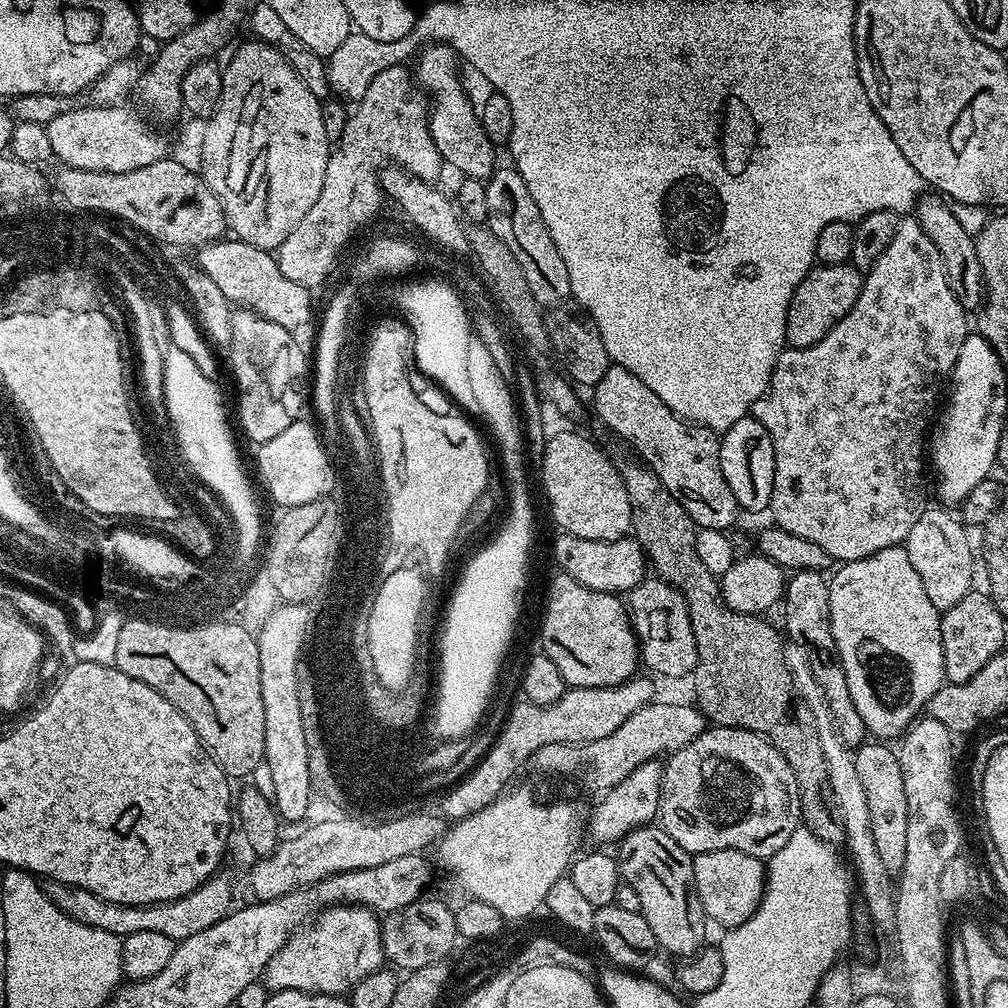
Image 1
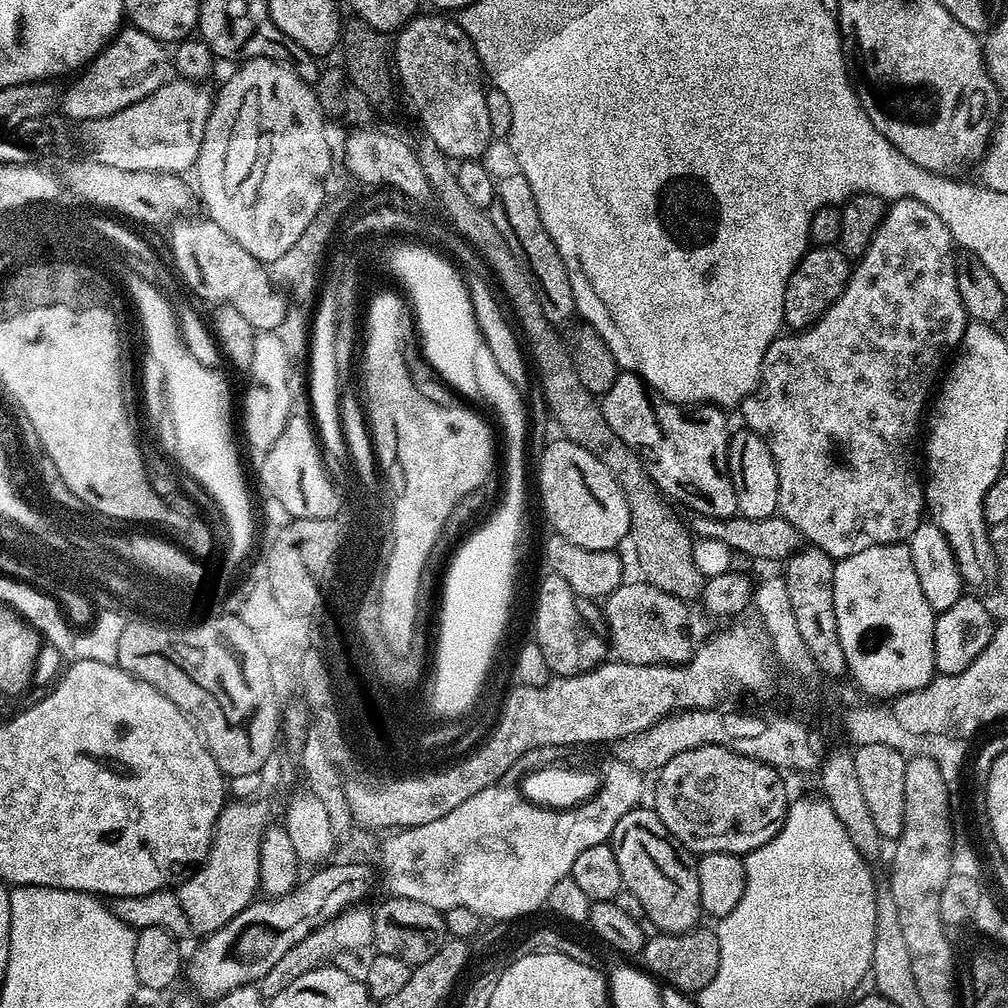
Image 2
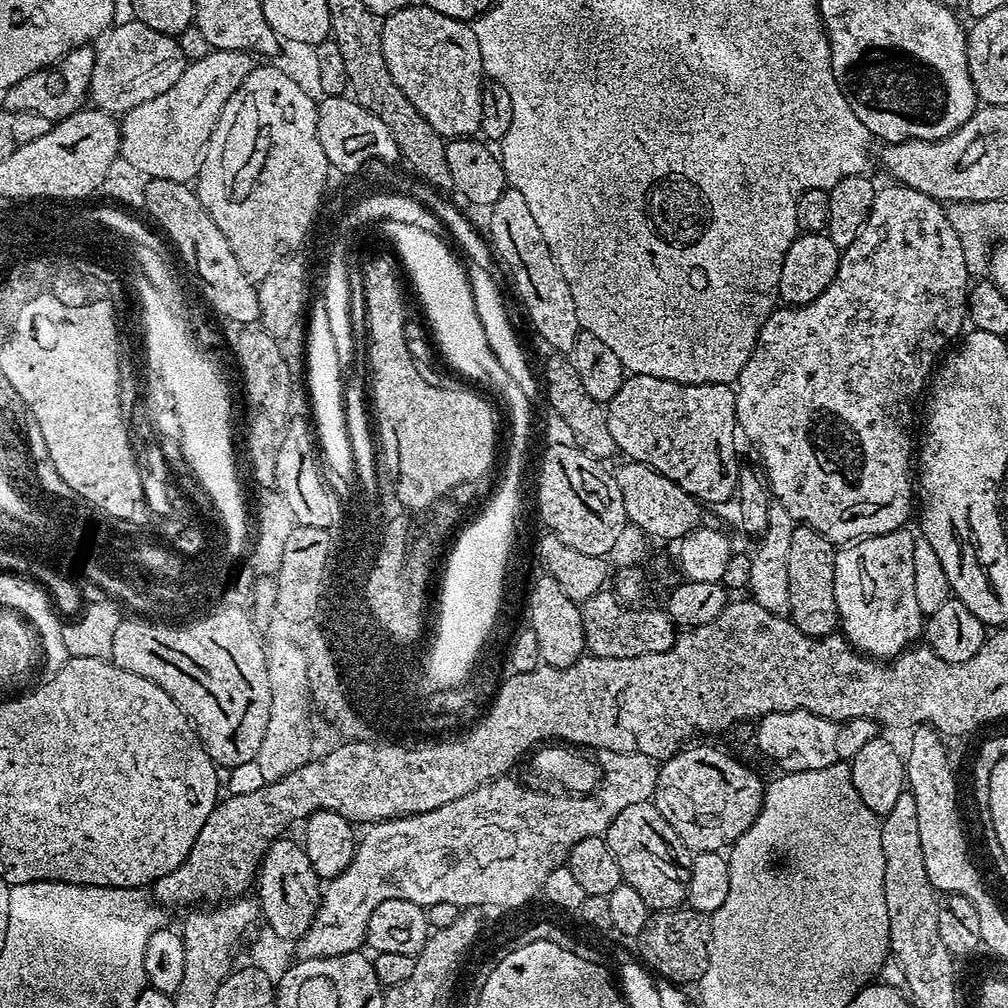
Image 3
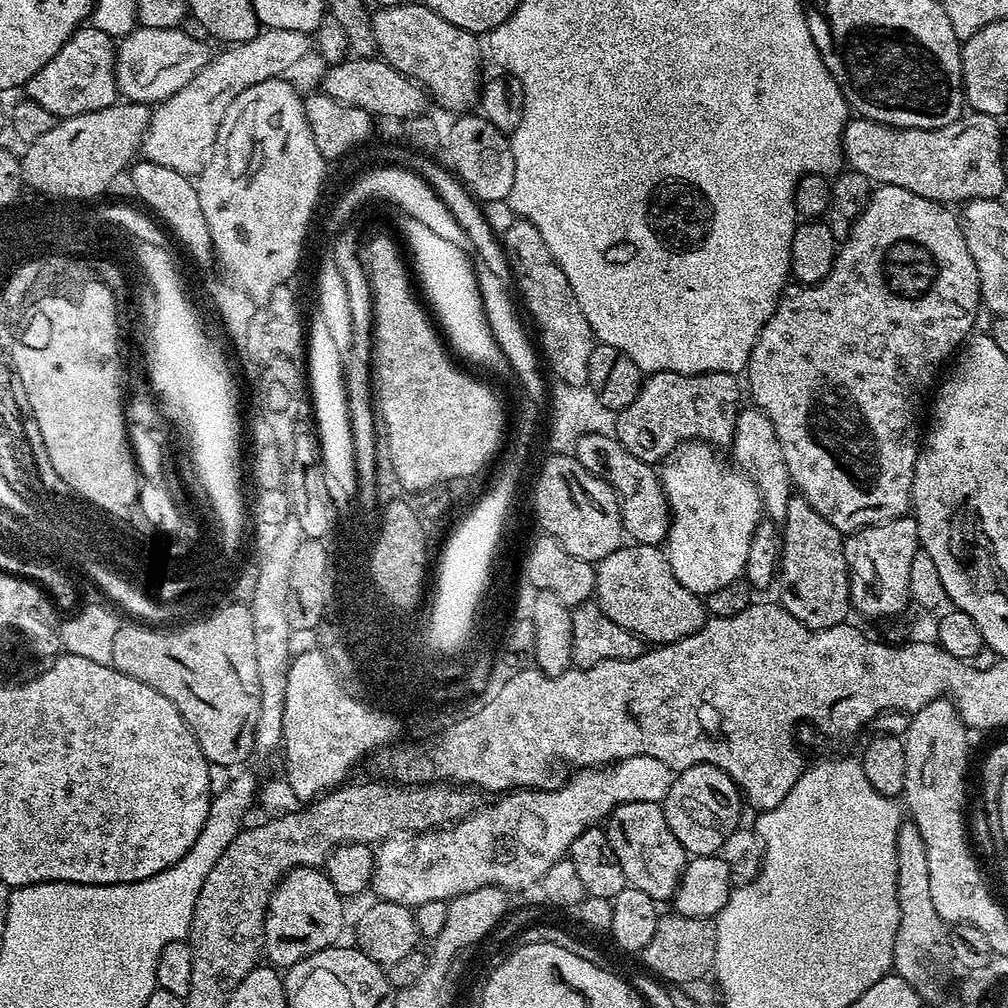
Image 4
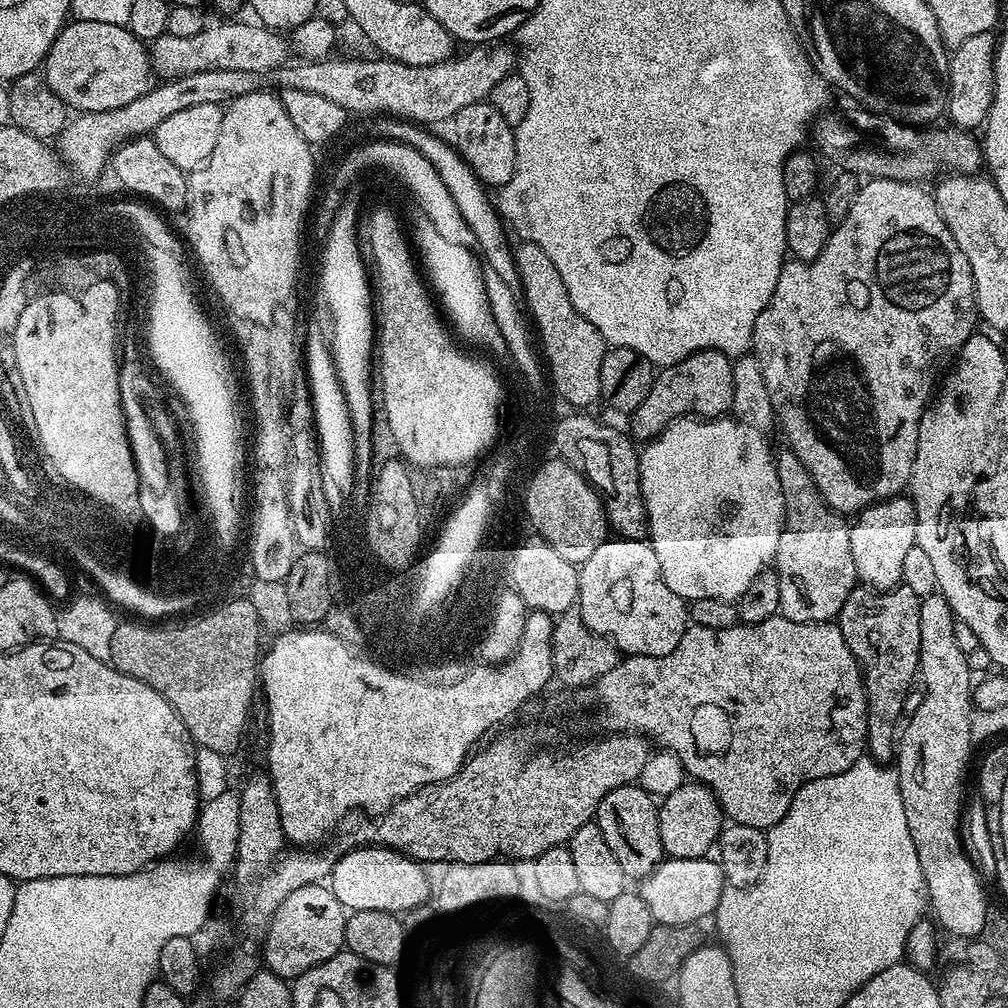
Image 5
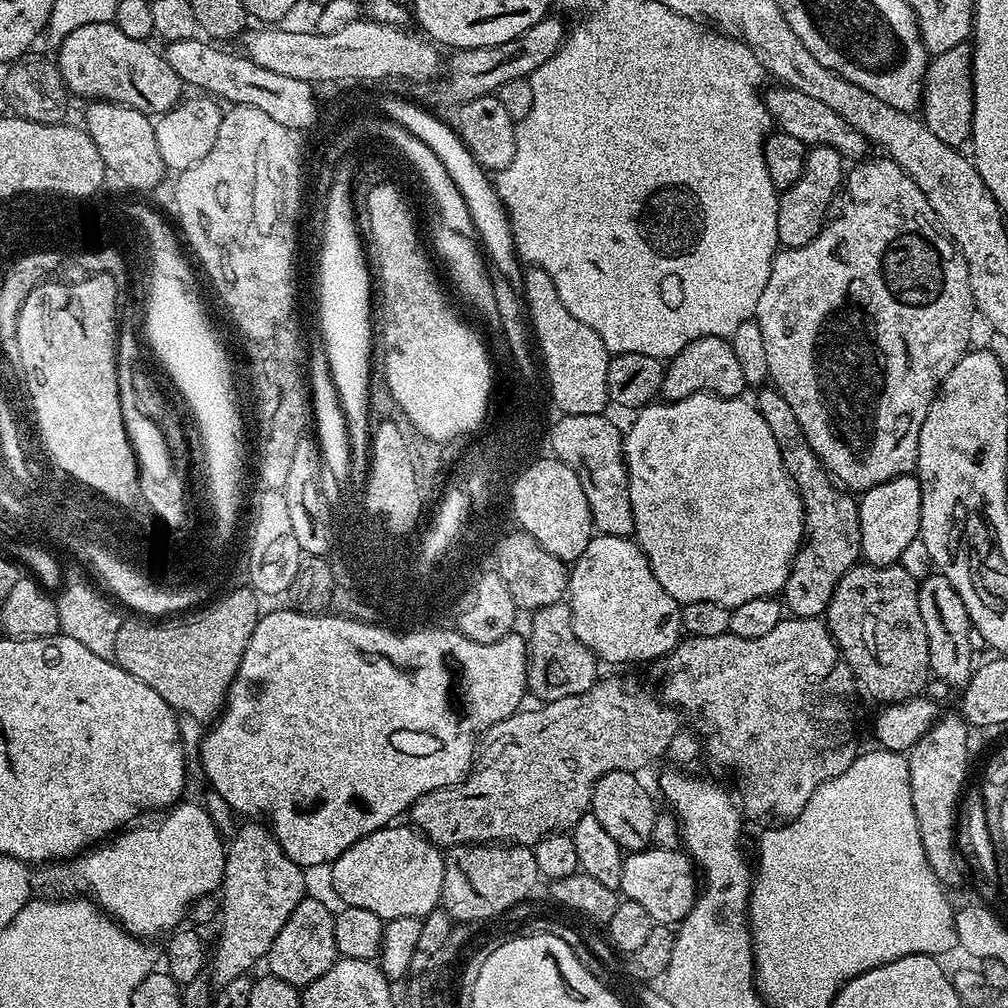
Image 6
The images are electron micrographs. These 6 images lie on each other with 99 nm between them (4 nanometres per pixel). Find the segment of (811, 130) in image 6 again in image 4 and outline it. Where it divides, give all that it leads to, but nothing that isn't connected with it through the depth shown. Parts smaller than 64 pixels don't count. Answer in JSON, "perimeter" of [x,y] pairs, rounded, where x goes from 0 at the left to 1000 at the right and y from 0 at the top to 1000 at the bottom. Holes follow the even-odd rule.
{"perimeter":[[[966,110],[934,127],[888,127],[845,117],[835,137],[837,158],[844,170],[855,173],[866,184],[895,185],[895,188],[903,188],[903,192],[931,198],[938,204],[962,198],[986,198],[995,195],[996,190],[992,123],[989,116]]]}

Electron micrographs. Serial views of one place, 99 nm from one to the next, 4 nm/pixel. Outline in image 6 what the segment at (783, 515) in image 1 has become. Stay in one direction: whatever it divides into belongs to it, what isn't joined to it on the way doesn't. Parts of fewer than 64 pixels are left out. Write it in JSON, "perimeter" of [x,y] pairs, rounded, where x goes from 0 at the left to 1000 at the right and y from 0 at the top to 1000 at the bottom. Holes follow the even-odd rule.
{"perimeter":[[[880,157],[861,158],[854,158],[846,166],[850,167],[840,172],[837,211],[829,218],[821,218],[815,229],[800,244],[771,249],[764,264],[764,276],[760,276],[760,288],[756,288],[756,296],[752,296],[748,314],[752,327],[756,327],[765,384],[772,386],[776,395],[780,395],[784,407],[788,407],[788,415],[792,415],[792,423],[796,423],[796,431],[800,431],[800,437],[804,438],[815,462],[830,480],[846,490],[855,490],[888,472],[908,469],[911,458],[911,431],[915,431],[915,419],[919,419],[923,399],[928,395],[938,371],[946,367],[948,360],[956,354],[965,340],[966,303],[956,253],[935,229],[919,192],[911,188],[899,169],[895,169],[895,165]]]}

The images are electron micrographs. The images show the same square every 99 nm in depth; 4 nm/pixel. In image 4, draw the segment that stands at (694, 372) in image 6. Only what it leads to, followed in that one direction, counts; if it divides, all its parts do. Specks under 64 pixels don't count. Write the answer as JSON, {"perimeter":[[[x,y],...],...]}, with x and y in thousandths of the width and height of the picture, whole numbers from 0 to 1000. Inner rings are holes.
{"perimeter":[[[649,369],[646,370],[636,380],[633,387],[633,395],[629,395],[629,399],[625,399],[625,403],[621,403],[613,410],[611,414],[611,429],[610,434],[617,438],[617,442],[621,442],[621,446],[625,446],[625,450],[629,450],[629,454],[637,454],[641,459],[651,462],[663,455],[676,440],[680,438],[701,438],[707,442],[725,441],[728,431],[730,430],[730,412],[734,410],[736,398],[734,398],[734,385],[736,389],[736,381],[734,381],[729,372],[724,369],[697,369],[691,373],[682,373],[681,371],[669,371],[668,369]]]}

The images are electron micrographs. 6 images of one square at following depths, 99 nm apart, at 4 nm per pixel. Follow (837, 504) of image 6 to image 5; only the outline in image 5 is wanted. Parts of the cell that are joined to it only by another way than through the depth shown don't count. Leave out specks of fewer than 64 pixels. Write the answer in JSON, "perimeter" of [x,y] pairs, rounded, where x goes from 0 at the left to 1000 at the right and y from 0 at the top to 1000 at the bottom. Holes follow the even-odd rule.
{"perimeter":[[[785,446],[777,447],[768,452],[778,487],[778,525],[768,557],[776,588],[773,610],[793,619],[819,619],[832,612],[839,593],[851,582],[847,550],[843,550],[843,520],[818,498],[800,462]]]}

